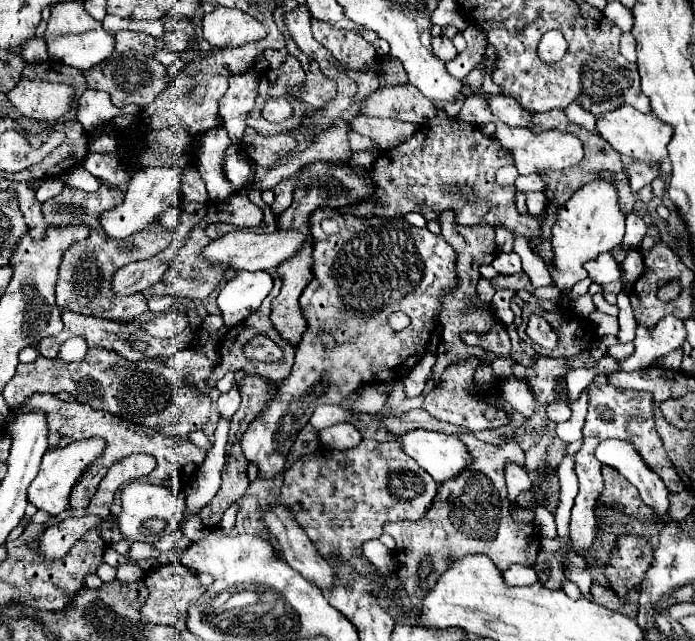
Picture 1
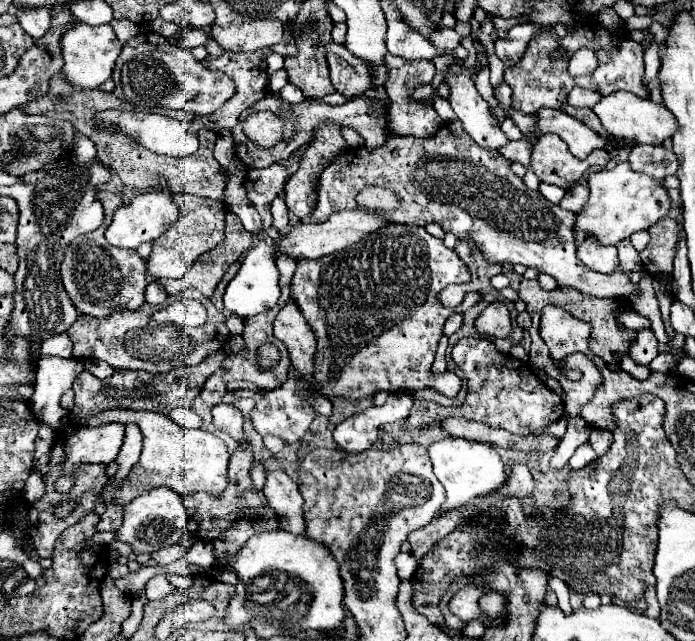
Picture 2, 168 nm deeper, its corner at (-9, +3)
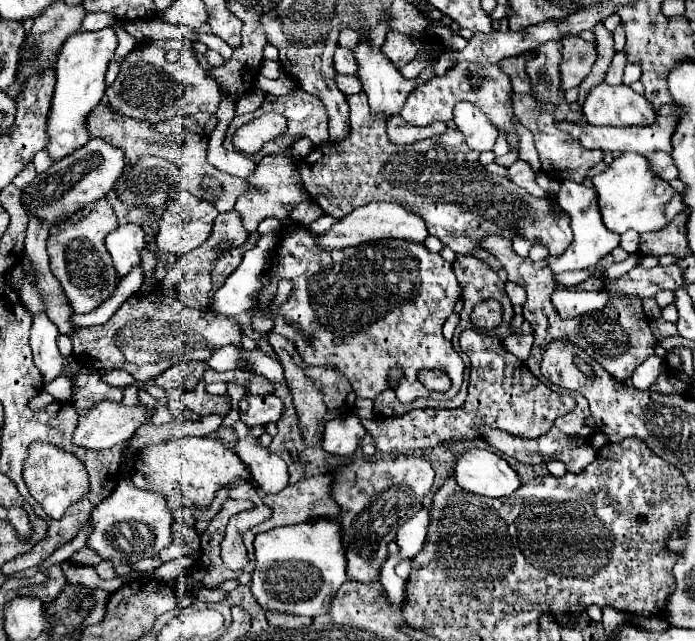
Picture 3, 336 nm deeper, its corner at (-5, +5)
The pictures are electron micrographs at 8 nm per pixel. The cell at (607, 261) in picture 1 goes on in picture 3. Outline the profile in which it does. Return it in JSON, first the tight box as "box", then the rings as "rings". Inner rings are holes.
{"box":[548,182,620,272],"rings":[[[564,182],[558,196],[556,196],[556,202],[560,206],[564,206],[564,210],[570,214],[572,218],[572,230],[574,230],[574,240],[572,244],[566,248],[566,252],[558,258],[550,258],[548,266],[552,272],[562,272],[562,270],[588,270],[588,268],[594,268],[604,256],[608,256],[618,244],[620,244],[620,236],[614,234],[614,232],[608,232],[604,222],[602,222],[602,216],[600,216],[600,210],[598,210],[598,204],[596,204],[596,192],[594,188],[588,188],[584,184],[576,184],[576,182]]]}

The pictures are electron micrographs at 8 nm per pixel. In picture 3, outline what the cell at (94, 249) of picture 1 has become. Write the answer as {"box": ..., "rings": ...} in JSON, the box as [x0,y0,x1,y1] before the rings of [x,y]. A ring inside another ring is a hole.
{"box":[48,198,118,314],"rings":[[[106,198],[88,206],[88,210],[82,212],[78,220],[72,218],[72,222],[52,228],[48,238],[48,256],[52,274],[56,280],[60,280],[60,286],[72,310],[78,314],[86,314],[94,312],[118,288],[116,268],[112,266],[110,254],[104,246],[104,224],[118,224],[118,220],[112,210],[112,204]]]}

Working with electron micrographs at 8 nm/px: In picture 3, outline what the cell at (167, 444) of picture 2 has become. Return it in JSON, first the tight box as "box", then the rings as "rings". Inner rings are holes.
{"box":[132,436,250,510],"rings":[[[196,436],[174,438],[160,444],[148,444],[144,450],[140,450],[140,454],[136,454],[132,472],[134,486],[142,490],[162,492],[168,498],[168,506],[172,510],[184,506],[206,508],[210,506],[214,494],[236,478],[250,480],[250,472],[244,466],[244,462],[236,456],[236,452],[226,448],[222,440],[196,438]]]}

